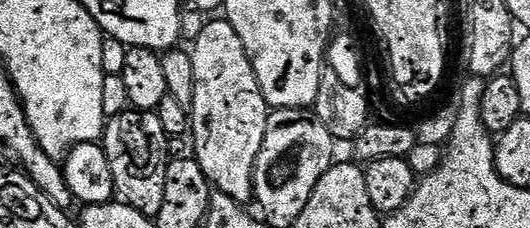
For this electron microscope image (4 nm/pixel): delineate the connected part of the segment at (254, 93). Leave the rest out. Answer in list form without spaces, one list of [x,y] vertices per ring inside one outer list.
[[[218,18],[203,25],[191,55],[195,74],[192,155],[216,191],[248,205],[253,200],[253,171],[267,130],[269,103],[263,98],[247,50],[243,50],[243,42],[239,42],[239,34],[235,34],[229,20]]]

